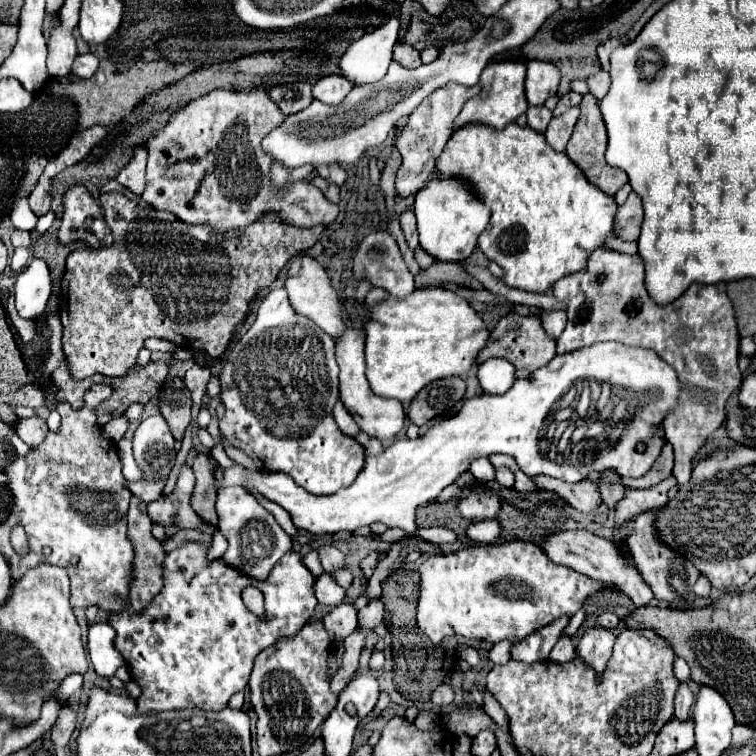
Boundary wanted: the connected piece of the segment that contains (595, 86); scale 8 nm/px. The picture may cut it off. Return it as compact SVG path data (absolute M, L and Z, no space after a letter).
M599 70L597 74L585 78L585 82L587 82L587 86L589 86L589 92L601 102L603 96L607 94L607 90L609 90L609 82L611 82L611 80L609 80L609 72Z

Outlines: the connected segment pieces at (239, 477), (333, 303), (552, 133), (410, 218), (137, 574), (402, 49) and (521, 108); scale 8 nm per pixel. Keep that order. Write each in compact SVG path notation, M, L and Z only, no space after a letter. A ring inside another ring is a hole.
M621 342L593 344L575 352L557 354L547 366L535 370L527 378L515 380L511 390L501 396L483 392L467 398L455 416L437 420L423 436L415 440L395 440L387 450L383 450L383 454L367 458L357 480L347 488L337 490L335 494L313 496L305 488L297 486L287 474L253 472L241 464L225 470L223 486L257 488L257 492L261 492L265 498L281 504L291 514L291 520L297 528L303 528L311 534L337 534L343 530L353 532L373 522L383 522L389 528L403 528L407 520L415 520L415 506L435 500L443 488L453 484L465 470L469 470L471 460L491 458L493 454L511 456L527 476L547 474L565 482L579 482L585 480L593 470L601 472L613 468L621 476L639 478L661 454L665 438L661 436L659 426L665 414L677 402L677 388L677 374L653 350L633 348ZM639 442L647 444L645 452L637 452Z
M297 254L289 262L291 264L287 270L287 278L285 278L285 290L289 294L293 308L301 316L311 318L321 330L325 330L327 334L331 334L335 338L343 330L343 316L341 316L341 308L339 308L339 298L331 286L331 280L329 280L325 268L309 254Z
M569 108L565 114L561 114L549 122L545 138L553 150L559 150L559 152L565 150L577 118L579 118L579 108Z
M407 210L407 212L401 214L401 228L403 228L403 234L405 234L405 240L407 240L409 248L411 250L417 250L419 248L417 226L415 226L415 214L411 210Z
M133 496L131 498L131 506L129 506L127 538L129 538L129 542L135 548L135 560L133 560L133 566L131 566L133 580L129 584L129 600L131 600L131 606L135 610L141 610L143 606L147 606L151 602L151 598L161 590L161 586L163 586L163 582L161 582L161 562L167 556L163 546L161 546L161 542L151 534L151 518L141 508L145 508L143 502L137 496Z
M397 44L393 48L393 60L397 60L399 64L407 66L407 68L417 68L421 66L421 56L419 56L419 50L415 50L413 46L409 44Z
M491 62L491 64L487 64L479 78L481 92L477 96L469 98L469 102L465 102L461 114L453 122L453 130L459 130L461 126L467 126L467 124L485 124L485 126L499 130L499 128L511 124L517 116L525 114L525 110L529 108L529 104L525 100L523 82L525 82L525 64L523 62Z

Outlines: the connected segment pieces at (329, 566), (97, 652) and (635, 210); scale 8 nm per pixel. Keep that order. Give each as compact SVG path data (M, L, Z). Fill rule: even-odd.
M327 544L319 546L317 554L319 554L319 560L321 560L325 572L333 572L333 570L339 570L345 566L345 556L335 546L327 546Z
M97 622L89 628L87 650L93 668L99 676L111 678L119 666L123 666L123 656L115 650L115 630L107 622Z
M631 192L625 200L625 204L619 206L617 210L617 234L621 240L637 240L639 230L643 222L643 206L641 198Z

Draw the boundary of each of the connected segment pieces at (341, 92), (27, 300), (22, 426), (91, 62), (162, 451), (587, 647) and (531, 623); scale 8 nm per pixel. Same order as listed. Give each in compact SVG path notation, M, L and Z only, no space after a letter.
M325 76L313 86L313 96L325 104L339 104L349 92L353 84L341 76Z
M33 258L29 266L17 276L15 282L15 302L21 318L39 318L51 294L51 276L49 266L41 258Z
M39 416L31 418L19 418L15 422L15 432L27 446L39 446L47 434L47 424Z
M91 52L89 54L79 54L74 59L71 72L79 78L91 78L97 70L97 64L99 64L99 60Z
M161 414L143 420L133 434L133 456L145 480L167 480L175 466L175 440Z
M587 628L587 632L583 634L583 638L577 646L577 654L589 666L593 666L597 672L603 672L609 658L611 658L613 642L615 642L615 634L611 630L607 630L607 628Z
M511 540L491 546L467 546L443 556L431 556L421 564L421 594L417 608L417 624L433 644L439 644L443 638L453 634L463 638L485 640L491 644L501 642L505 638L523 640L525 636L547 626L561 614L573 616L583 606L583 600L601 588L611 586L589 580L577 572L563 572L563 566L549 562L547 554L531 542Z

